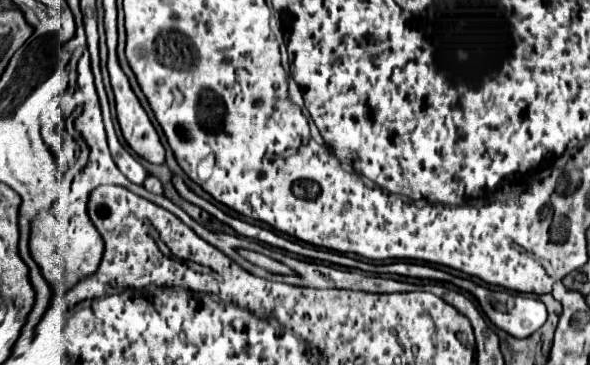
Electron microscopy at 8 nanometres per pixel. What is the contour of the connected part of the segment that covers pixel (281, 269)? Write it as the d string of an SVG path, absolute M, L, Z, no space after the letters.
M239 249L239 255L243 255L243 259L247 259L249 263L257 265L257 267L263 267L271 273L277 273L277 275L295 275L293 269L289 269L287 265L267 257L267 255L261 255L261 253L255 253L255 251L247 251L247 249Z

